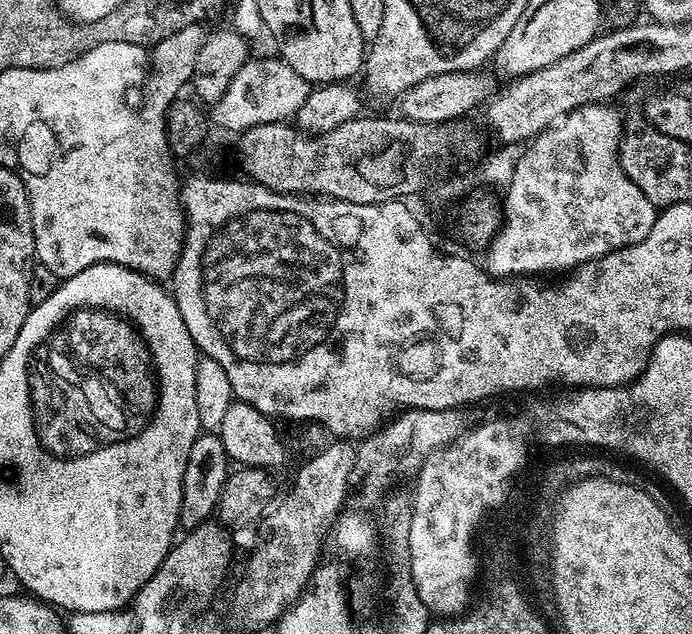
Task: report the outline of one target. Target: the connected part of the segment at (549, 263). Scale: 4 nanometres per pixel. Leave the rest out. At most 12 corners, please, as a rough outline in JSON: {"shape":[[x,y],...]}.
{"shape":[[621,113],[532,137],[482,267],[544,278],[642,242]]}

